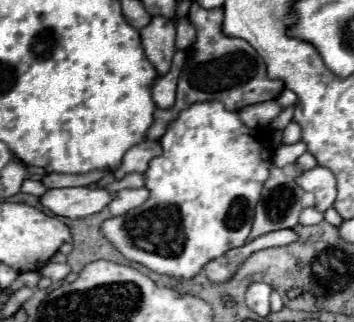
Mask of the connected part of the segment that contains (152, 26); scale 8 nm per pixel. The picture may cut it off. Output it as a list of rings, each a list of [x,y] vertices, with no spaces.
[[[152,18],[152,22],[140,30],[142,36],[142,46],[146,50],[148,60],[154,64],[154,68],[158,70],[160,76],[168,74],[170,70],[170,62],[174,58],[176,46],[176,28],[174,22],[168,18]]]

